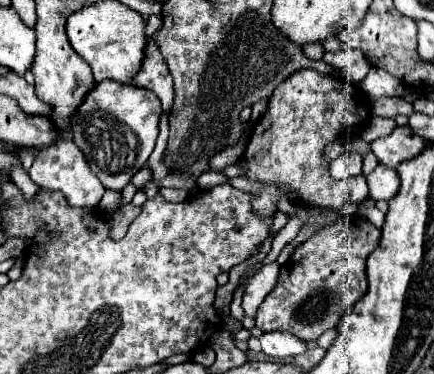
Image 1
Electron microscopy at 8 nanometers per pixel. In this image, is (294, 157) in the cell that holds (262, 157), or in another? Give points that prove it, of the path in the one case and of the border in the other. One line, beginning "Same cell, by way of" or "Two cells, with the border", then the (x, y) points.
Same cell, by way of (272, 157)

